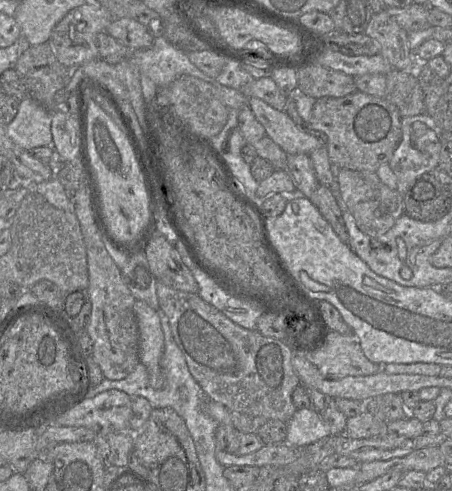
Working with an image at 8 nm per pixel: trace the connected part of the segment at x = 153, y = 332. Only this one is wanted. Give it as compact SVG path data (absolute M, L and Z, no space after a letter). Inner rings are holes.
M141 300L134 303L134 313L139 332L139 361L148 373L149 384L160 390L164 387L165 377L160 366L164 349L164 336L157 311Z

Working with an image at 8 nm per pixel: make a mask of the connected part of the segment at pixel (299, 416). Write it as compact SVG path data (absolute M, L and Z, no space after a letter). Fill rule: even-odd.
M313 408L297 409L287 423L286 443L292 446L305 447L329 436L330 428Z

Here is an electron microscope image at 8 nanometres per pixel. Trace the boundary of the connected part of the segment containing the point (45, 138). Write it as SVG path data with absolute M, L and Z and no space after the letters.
M30 97L20 101L18 113L5 129L8 137L16 145L27 151L41 146L52 147L51 111Z

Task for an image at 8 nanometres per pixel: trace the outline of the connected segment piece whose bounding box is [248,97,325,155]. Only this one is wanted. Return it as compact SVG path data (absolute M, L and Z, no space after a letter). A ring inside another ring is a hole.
M255 97L248 99L248 106L257 121L264 127L266 135L286 154L309 155L314 150L325 146L322 140L297 127L285 111L279 111Z

